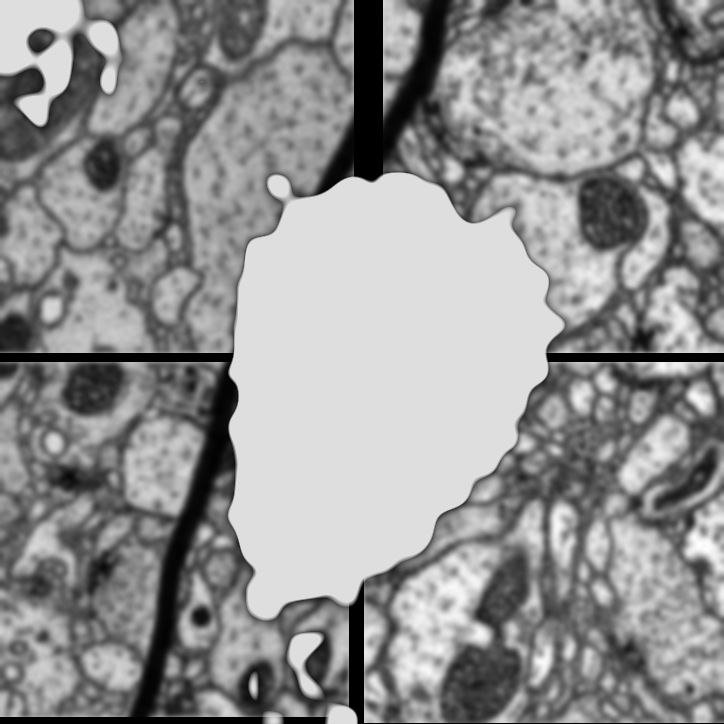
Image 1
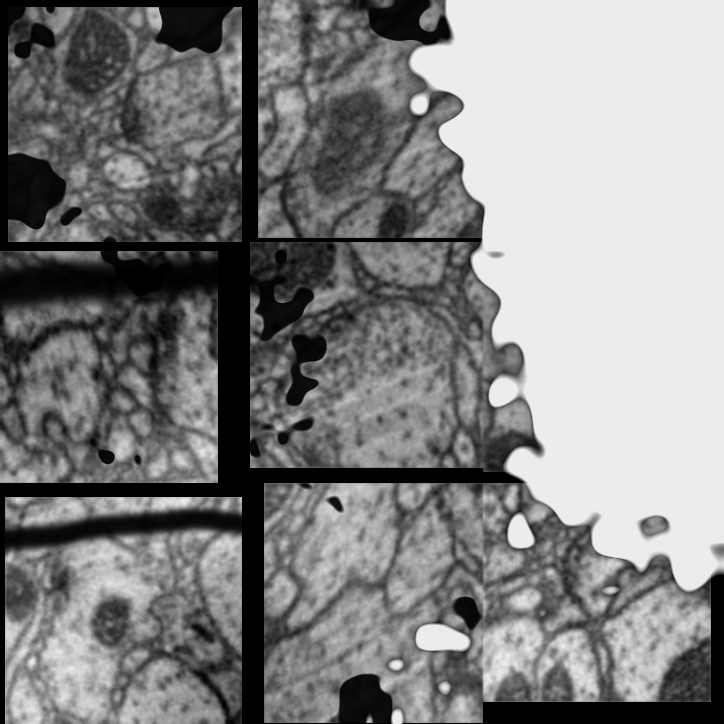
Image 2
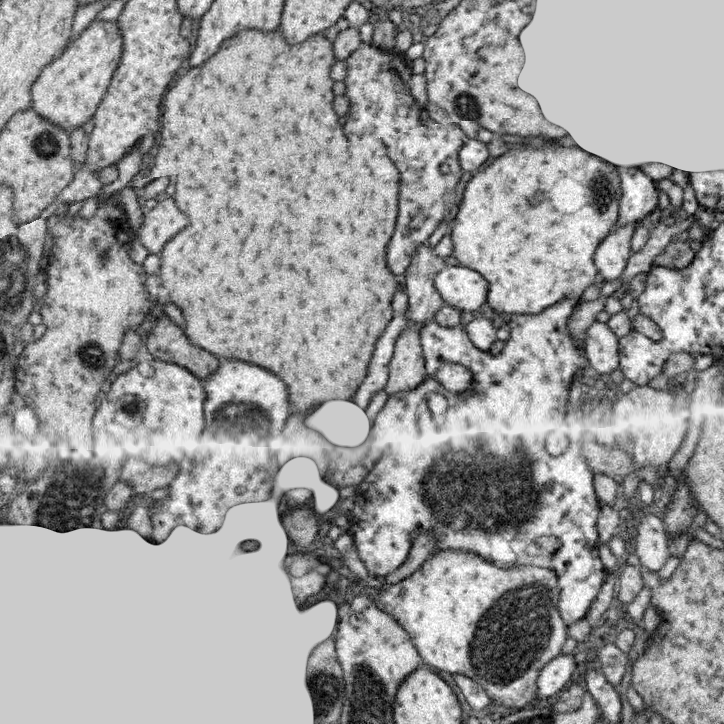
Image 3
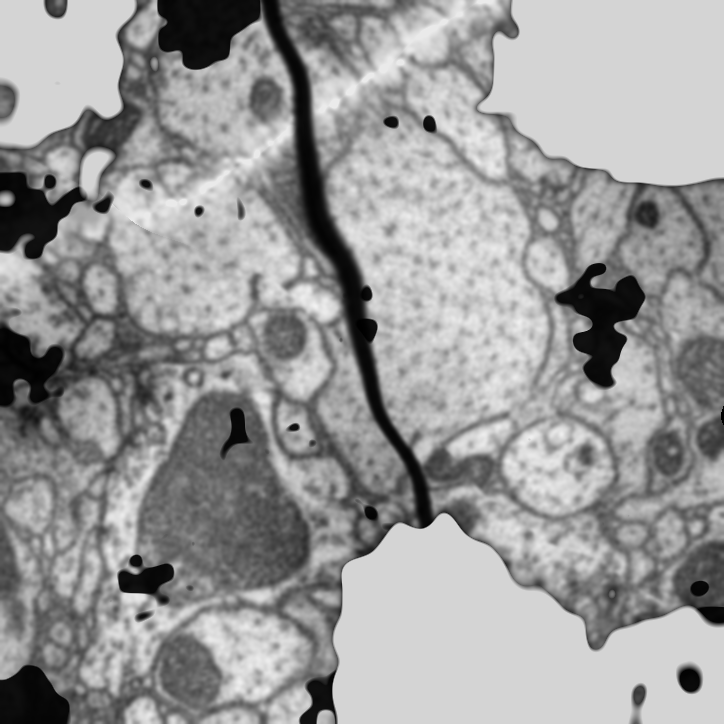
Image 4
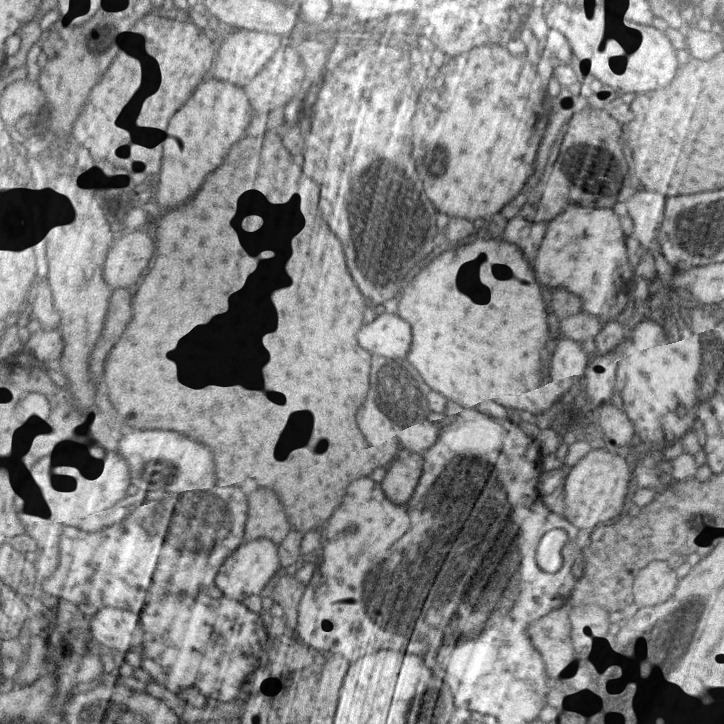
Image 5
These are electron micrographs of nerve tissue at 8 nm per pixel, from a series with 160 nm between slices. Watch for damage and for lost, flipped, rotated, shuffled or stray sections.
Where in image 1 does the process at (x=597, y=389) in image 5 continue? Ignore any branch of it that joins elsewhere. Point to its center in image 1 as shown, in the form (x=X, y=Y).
(x=652, y=248)

